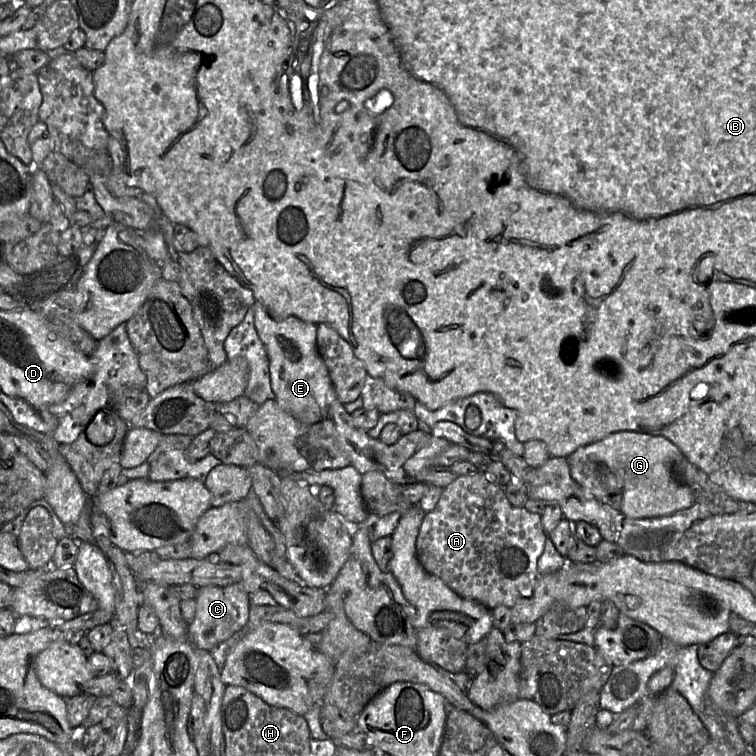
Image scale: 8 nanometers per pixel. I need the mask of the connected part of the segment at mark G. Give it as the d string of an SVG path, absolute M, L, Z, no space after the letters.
M623 430L579 447L566 459L568 464L594 461L614 472L624 484L620 512L630 518L642 519L668 516L696 503L692 490L673 473L674 466L683 458L681 450L663 436Z

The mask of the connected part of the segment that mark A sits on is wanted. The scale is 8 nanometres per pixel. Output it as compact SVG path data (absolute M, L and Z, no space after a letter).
M478 471L474 474L458 476L451 484L443 488L436 507L432 511L427 512L423 518L416 538L416 554L426 572L440 578L451 590L462 598L477 601L490 610L495 609L499 605L512 608L519 599L530 597L533 594L535 583L539 577L537 561L543 552L547 538L541 515L531 513L525 507L513 506L506 497L505 488L490 481L485 472Z

